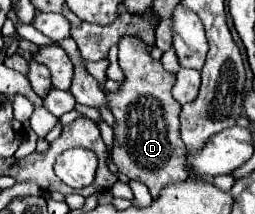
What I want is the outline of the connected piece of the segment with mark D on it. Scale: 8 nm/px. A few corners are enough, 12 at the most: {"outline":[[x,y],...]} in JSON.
{"outline":[[119,42],[111,156],[157,198],[187,180],[177,76]]}

